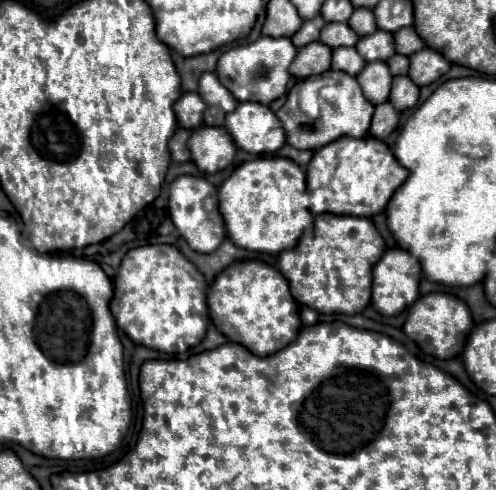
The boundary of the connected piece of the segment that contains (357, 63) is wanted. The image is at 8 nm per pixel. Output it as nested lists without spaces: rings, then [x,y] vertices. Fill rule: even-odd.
[[[336,49],[332,53],[332,69],[334,71],[344,71],[352,77],[356,77],[360,73],[360,69],[364,69],[366,61],[356,53],[356,49]]]

